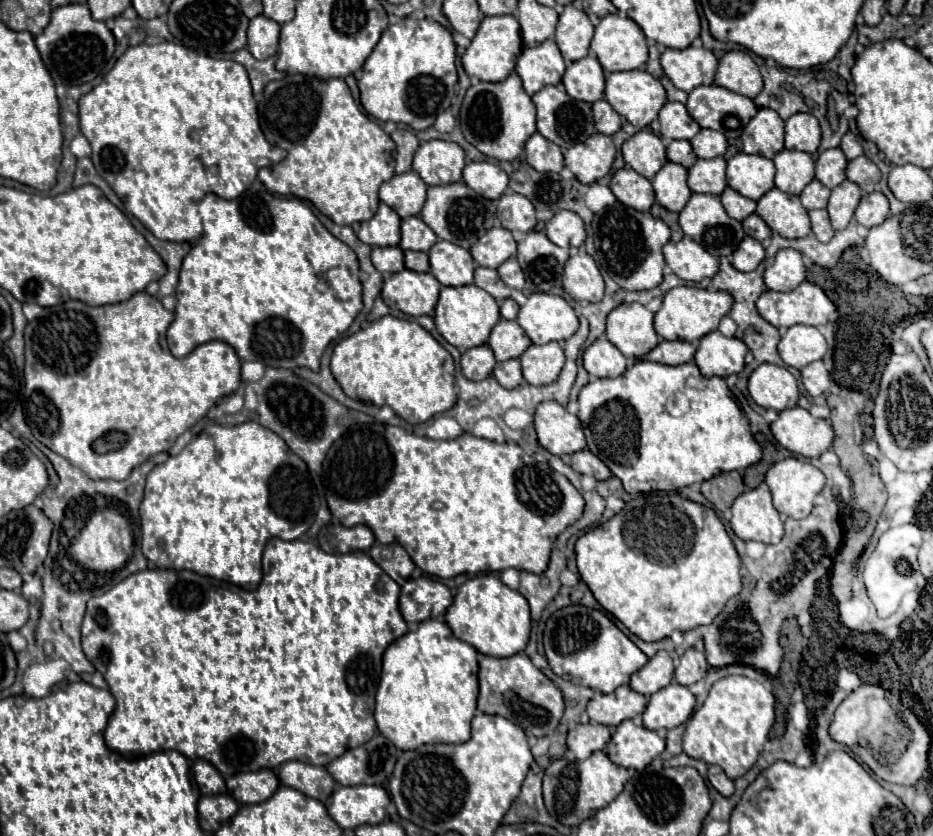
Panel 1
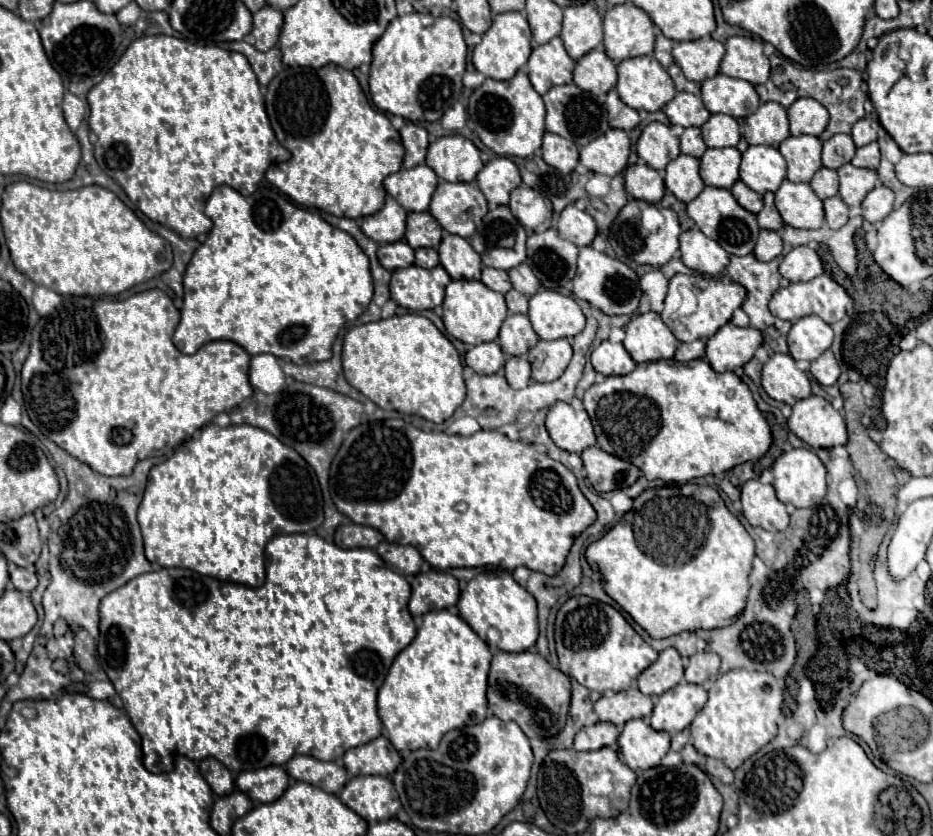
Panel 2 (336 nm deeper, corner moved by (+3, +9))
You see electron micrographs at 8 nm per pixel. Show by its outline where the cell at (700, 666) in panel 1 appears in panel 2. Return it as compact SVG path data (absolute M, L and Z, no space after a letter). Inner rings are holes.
M699 651L689 657L689 663L685 667L685 679L689 683L705 683L707 679L715 677L719 671L719 655L713 651Z

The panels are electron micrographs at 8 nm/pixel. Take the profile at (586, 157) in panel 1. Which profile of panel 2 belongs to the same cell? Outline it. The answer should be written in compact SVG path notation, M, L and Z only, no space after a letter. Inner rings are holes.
M607 129L607 133L581 147L579 163L593 173L615 177L621 173L629 159L629 137L621 129Z

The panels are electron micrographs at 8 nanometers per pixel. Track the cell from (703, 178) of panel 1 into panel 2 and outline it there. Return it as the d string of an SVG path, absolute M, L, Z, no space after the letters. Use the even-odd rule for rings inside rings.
M735 147L708 148L701 157L699 175L705 185L731 189L739 179L741 153Z

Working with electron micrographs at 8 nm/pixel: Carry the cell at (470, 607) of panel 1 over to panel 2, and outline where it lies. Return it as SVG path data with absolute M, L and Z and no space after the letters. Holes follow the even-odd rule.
M495 571L495 573L479 573L475 575L465 589L461 591L459 603L459 617L469 623L469 627L489 645L501 651L511 651L511 653L521 653L527 651L535 645L539 627L537 627L537 605L533 595L515 579L511 577L509 571ZM495 629L499 633L499 639L487 637L487 633Z

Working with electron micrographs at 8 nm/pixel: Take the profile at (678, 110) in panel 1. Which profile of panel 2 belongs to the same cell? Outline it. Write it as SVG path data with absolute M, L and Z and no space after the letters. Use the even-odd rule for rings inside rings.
M677 93L665 105L663 111L671 125L681 125L681 127L701 127L711 115L703 107L701 97L697 97L693 93Z

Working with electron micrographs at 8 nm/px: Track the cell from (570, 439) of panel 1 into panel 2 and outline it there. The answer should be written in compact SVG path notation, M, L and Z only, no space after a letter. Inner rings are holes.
M557 401L545 419L545 427L553 443L569 453L581 453L585 447L595 445L595 433L585 409L577 411L569 403Z

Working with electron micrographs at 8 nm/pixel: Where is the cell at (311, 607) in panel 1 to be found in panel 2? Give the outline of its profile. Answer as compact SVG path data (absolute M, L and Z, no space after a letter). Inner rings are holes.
M291 533L291 535L275 535L269 539L267 547L265 547L265 555L267 555L267 575L265 585L263 587L243 587L243 585L235 585L235 583L227 583L227 581L219 581L215 577L207 577L207 575L199 575L195 571L189 571L189 569L159 569L159 571L149 571L149 573L143 573L135 579L131 579L129 583L125 583L123 587L111 591L109 595L105 595L101 599L101 605L99 605L99 643L97 643L97 651L99 651L99 661L101 661L101 667L103 671L107 673L107 677L111 679L115 691L121 695L123 699L123 707L133 723L133 727L137 729L137 733L141 735L141 761L143 765L153 771L153 773L159 773L159 771L165 771L173 765L173 757L175 755L185 755L193 761L201 761L201 759L207 759L207 757L215 757L219 759L221 763L225 763L225 767L231 769L231 773L241 773L241 771L253 771L253 769L261 769L261 767L269 767L269 765L285 765L293 755L313 755L315 759L325 759L325 761L339 761L343 757L343 753L347 749L353 749L357 745L365 745L369 743L371 739L375 739L383 725L381 725L381 719L377 715L377 689L381 687L389 667L391 667L391 661L395 659L395 655L405 649L413 637L415 637L415 623L413 623L413 617L407 609L407 603L409 603L409 595L411 595L411 587L409 583L405 581L403 575L397 575L395 571L391 571L385 561L373 551L373 549L341 549L337 547L335 543L329 543L325 541L323 537L319 535L307 535L307 533Z

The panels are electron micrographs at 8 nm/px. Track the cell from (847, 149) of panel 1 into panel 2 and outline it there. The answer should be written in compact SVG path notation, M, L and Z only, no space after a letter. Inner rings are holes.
M859 119L855 125L853 125L853 131L851 131L851 137L855 141L857 147L863 147L871 141L877 139L877 131L875 131L875 125L869 121L869 119Z

